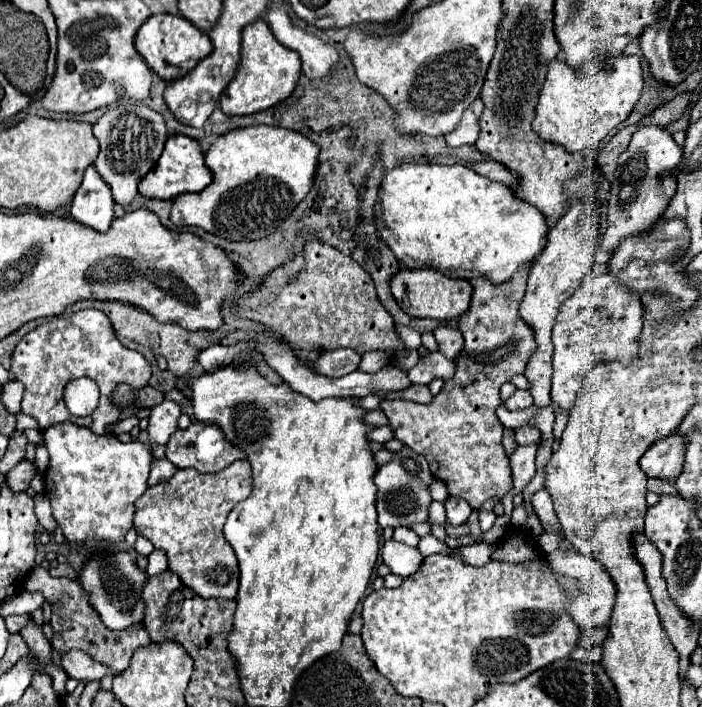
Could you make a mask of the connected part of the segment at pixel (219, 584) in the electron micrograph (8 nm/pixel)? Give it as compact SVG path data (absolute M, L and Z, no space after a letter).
M241 459L231 463L227 469L219 473L199 473L197 469L179 469L169 481L149 487L137 501L135 501L135 519L133 525L139 535L145 535L155 549L163 549L169 559L169 569L179 575L183 585L187 585L197 595L209 599L209 597L223 597L223 599L235 599L239 589L239 565L237 557L233 553L233 547L223 537L223 525L229 515L229 511L243 499L251 495L253 489L253 473L249 461Z

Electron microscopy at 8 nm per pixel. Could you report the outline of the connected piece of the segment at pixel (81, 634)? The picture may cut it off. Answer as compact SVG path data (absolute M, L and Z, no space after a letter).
M37 565L31 569L27 581L25 581L27 591L41 591L45 599L51 603L53 617L51 617L51 627L53 627L53 647L59 653L65 653L69 649L83 649L87 651L93 659L101 661L113 671L125 671L129 667L131 655L139 647L147 647L151 643L149 633L143 627L137 629L127 629L127 631L111 631L103 625L101 617L97 611L89 605L89 595L81 585L73 579L55 579L47 573L45 567Z

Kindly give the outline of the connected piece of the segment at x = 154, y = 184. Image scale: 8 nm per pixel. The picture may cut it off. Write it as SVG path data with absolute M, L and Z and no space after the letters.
M171 135L165 143L165 149L157 165L141 179L139 193L151 199L175 199L181 193L203 191L209 183L211 183L211 171L203 161L203 151L197 139L191 139L185 135Z

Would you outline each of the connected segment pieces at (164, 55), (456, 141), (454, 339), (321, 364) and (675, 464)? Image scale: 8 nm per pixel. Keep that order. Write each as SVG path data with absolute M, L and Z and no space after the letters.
M159 13L151 15L135 35L135 49L145 59L149 69L165 81L173 81L189 73L201 59L211 53L211 39L205 31L183 19L181 15Z
M475 99L473 105L465 111L465 117L461 119L461 125L449 133L449 137L445 137L449 147L461 147L461 145L475 145L477 137L479 137L479 117L483 113L483 101Z
M439 325L435 327L435 339L439 343L439 351L449 357L449 359L455 359L457 353L463 349L463 335L459 329L455 327L449 327L449 325Z
M335 349L321 353L313 369L325 377L345 377L347 373L357 369L359 361L361 357L353 353L353 349Z
M673 433L667 439L661 439L655 445L651 445L643 453L639 467L647 477L675 481L683 471L683 457L685 457L683 447L685 447L683 437L679 433Z

